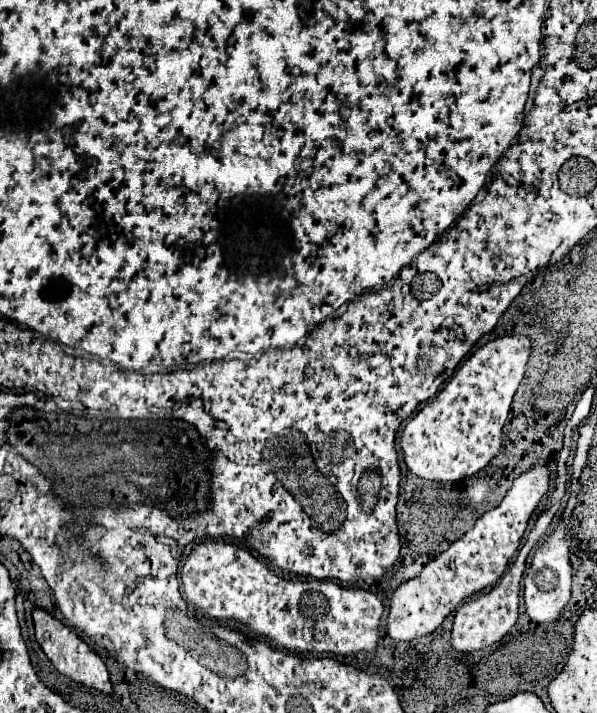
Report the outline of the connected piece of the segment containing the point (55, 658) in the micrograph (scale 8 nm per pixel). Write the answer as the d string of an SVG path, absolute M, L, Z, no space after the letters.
M34 609L32 611L32 621L34 621L34 631L36 631L36 641L40 643L42 651L46 653L46 657L52 661L52 665L60 673L68 675L70 679L74 679L78 683L94 687L98 691L104 691L104 693L112 691L108 669L106 669L104 661L74 633L74 629L66 627L62 621L52 617L46 609Z

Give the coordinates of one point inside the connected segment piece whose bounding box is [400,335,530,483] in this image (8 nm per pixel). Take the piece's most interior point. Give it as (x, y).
(459, 432)

